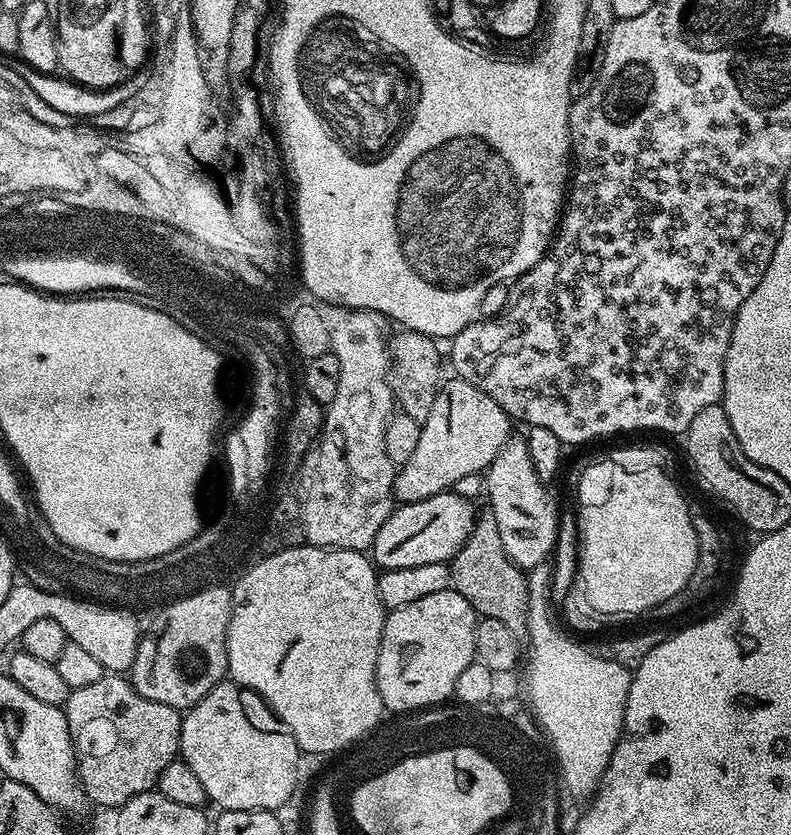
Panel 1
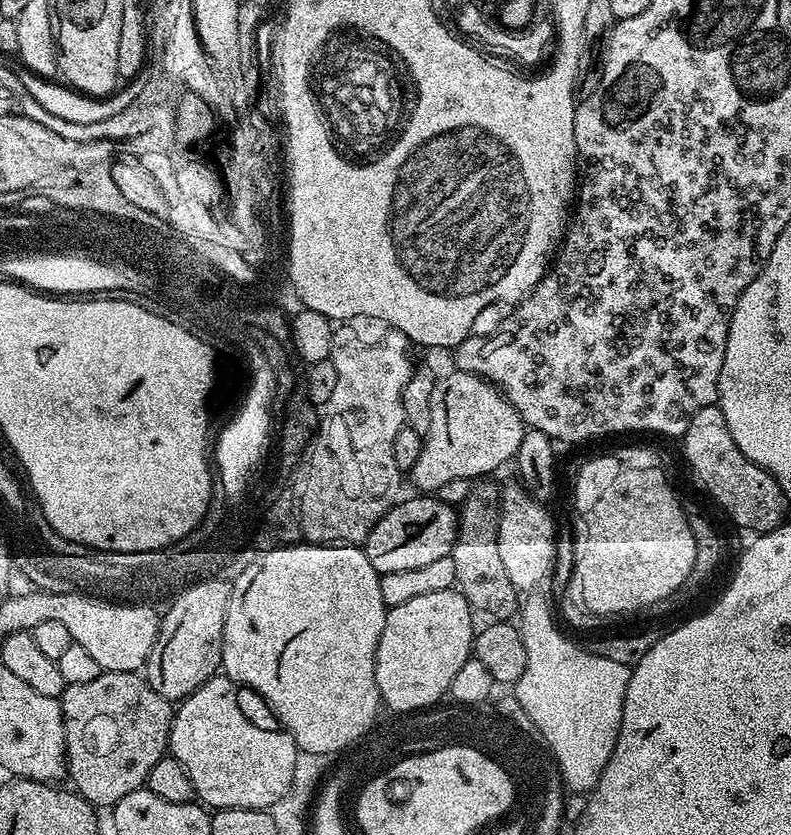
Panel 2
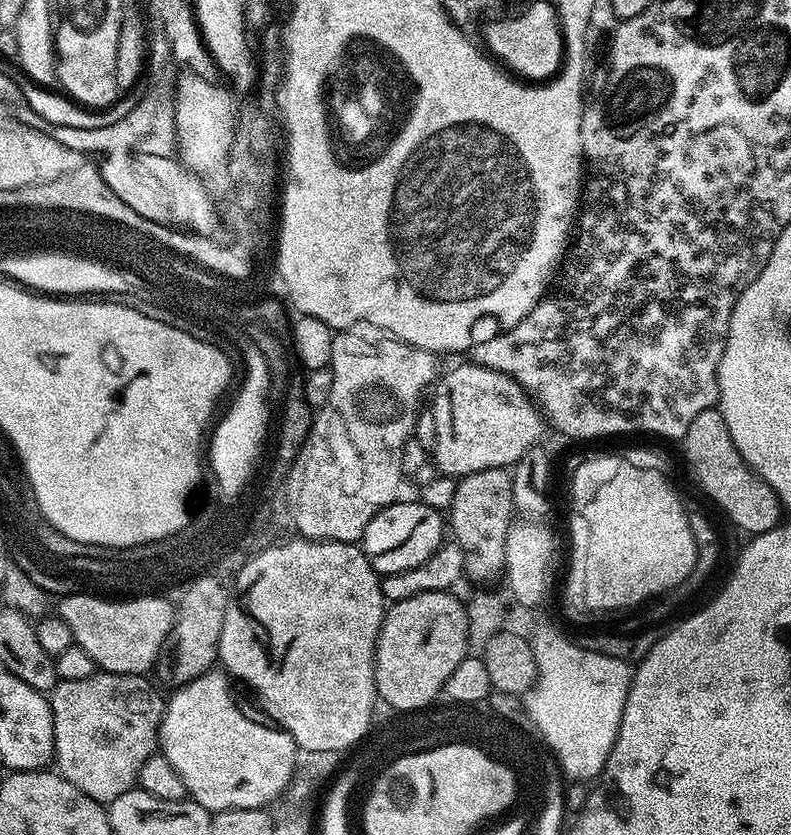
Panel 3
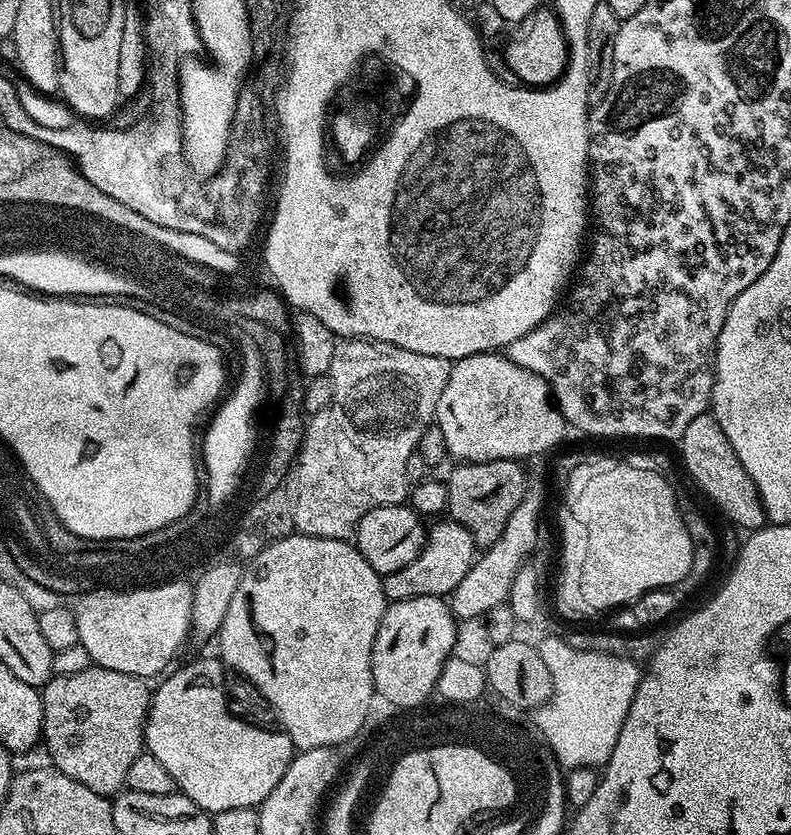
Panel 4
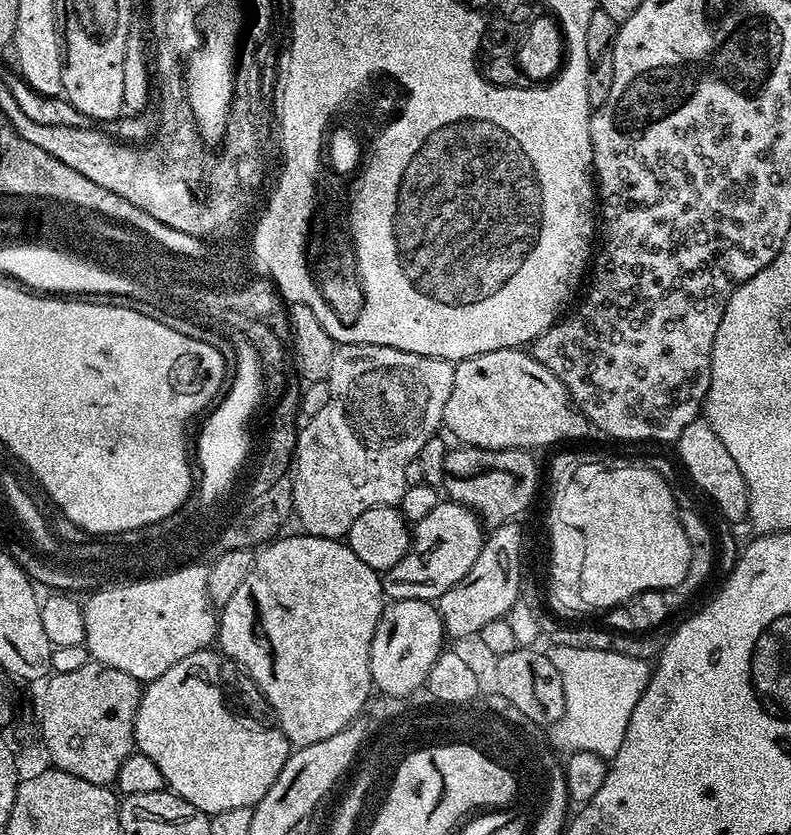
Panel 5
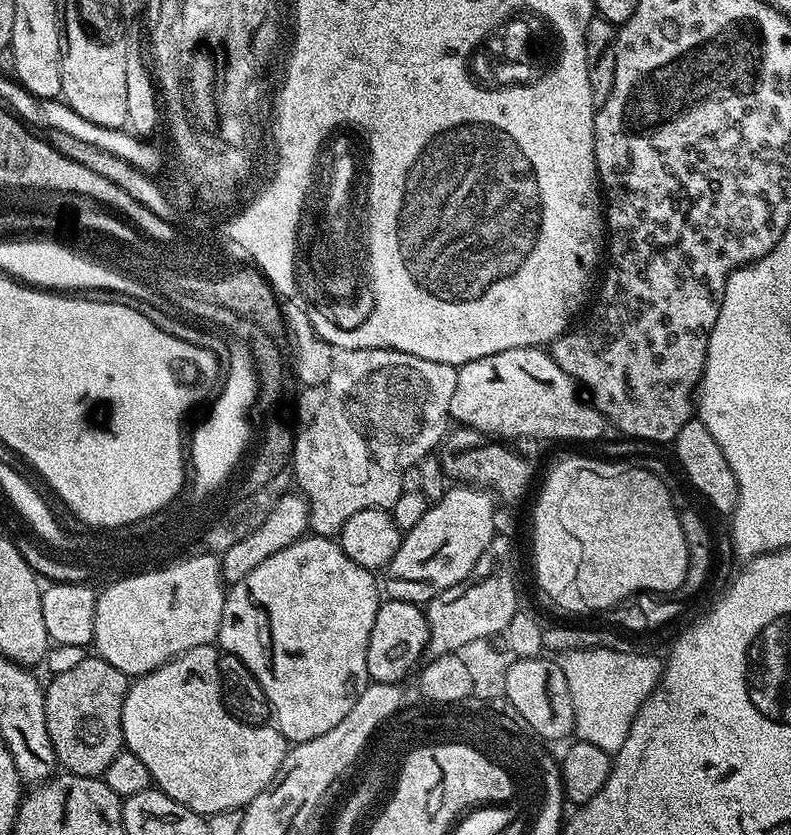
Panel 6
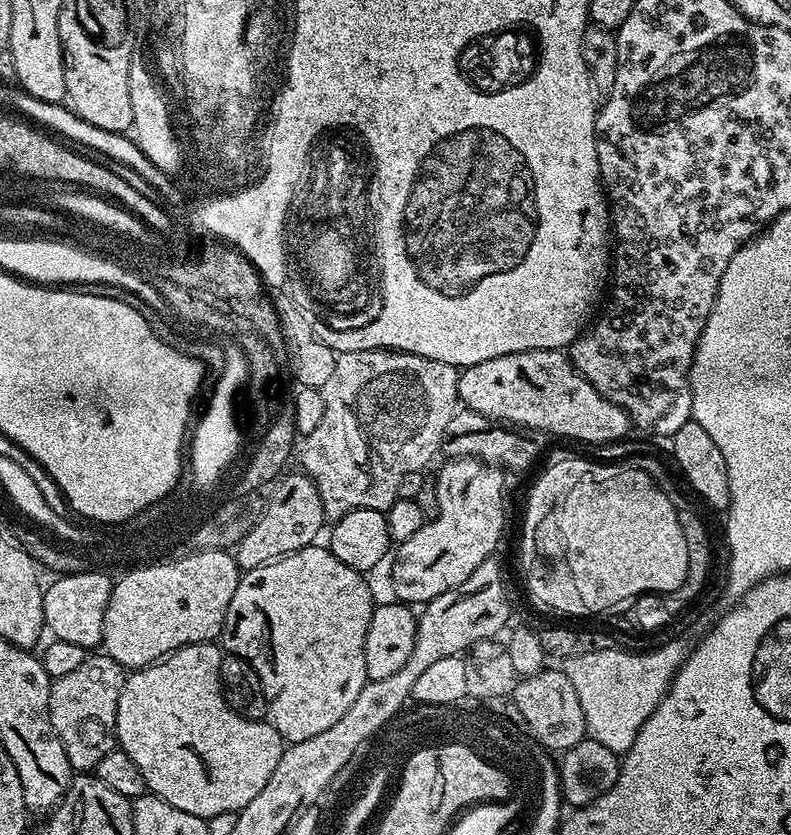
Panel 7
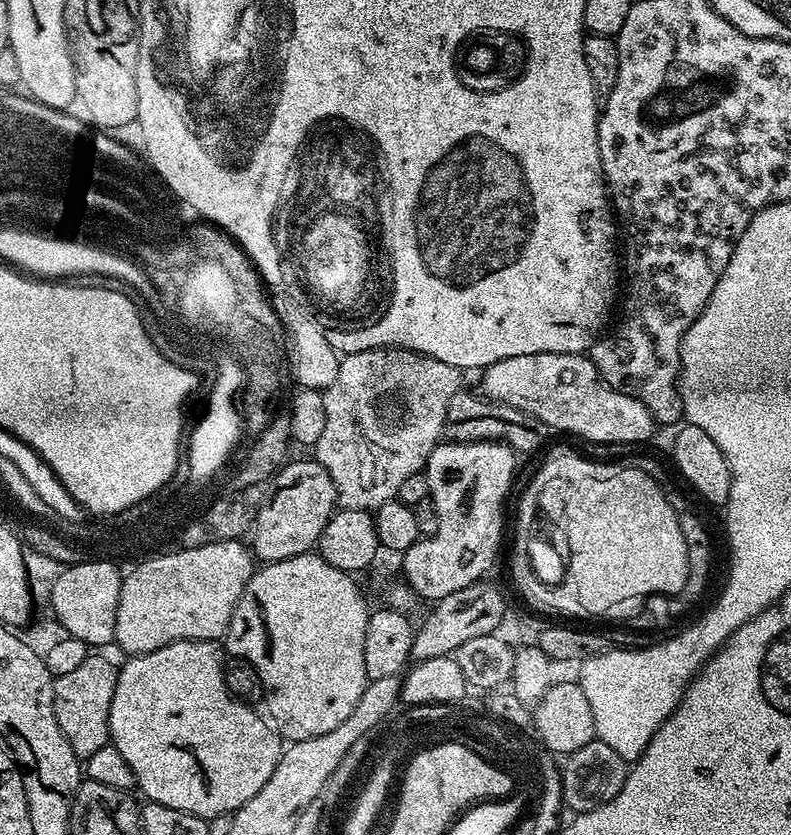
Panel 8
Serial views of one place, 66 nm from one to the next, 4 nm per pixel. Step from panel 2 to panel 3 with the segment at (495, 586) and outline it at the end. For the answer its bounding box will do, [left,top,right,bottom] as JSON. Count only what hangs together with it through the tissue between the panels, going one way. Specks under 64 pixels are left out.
[446,468,514,584]

